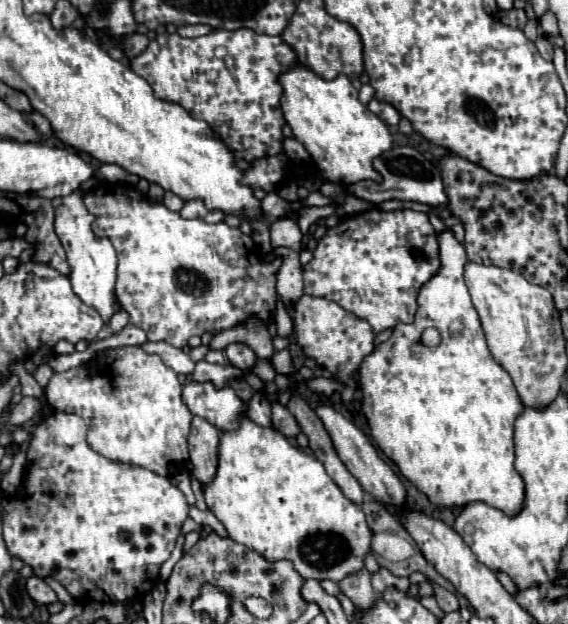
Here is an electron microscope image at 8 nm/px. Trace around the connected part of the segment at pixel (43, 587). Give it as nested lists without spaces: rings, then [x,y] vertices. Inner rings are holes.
[[[29,577],[27,579],[27,593],[37,601],[37,603],[43,603],[43,605],[51,605],[57,601],[57,595],[55,591],[39,577]]]

